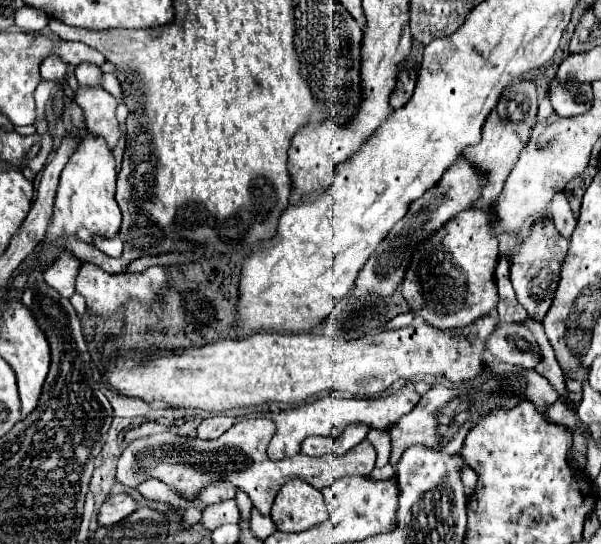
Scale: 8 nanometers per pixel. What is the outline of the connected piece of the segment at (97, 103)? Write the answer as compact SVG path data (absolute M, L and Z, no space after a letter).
M77 87L75 101L81 105L89 131L104 138L113 151L119 140L119 127L115 119L115 109L119 105L117 99L101 87Z

